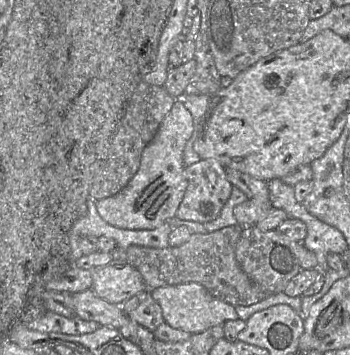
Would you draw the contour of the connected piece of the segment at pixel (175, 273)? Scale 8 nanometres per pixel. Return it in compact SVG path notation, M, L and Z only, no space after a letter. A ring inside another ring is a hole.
M239 224L222 228L212 233L192 234L189 240L179 247L151 248L131 245L126 249L117 248L113 253L114 259L126 259L142 275L147 292L152 292L164 286L198 283L213 297L232 306L250 306L271 295L266 288L251 280L241 269L235 257L236 245L240 239L243 227Z

